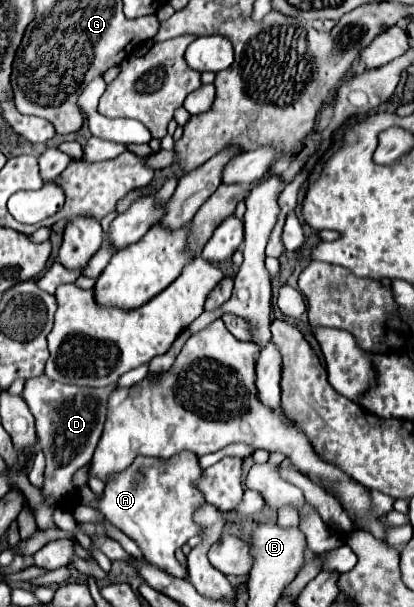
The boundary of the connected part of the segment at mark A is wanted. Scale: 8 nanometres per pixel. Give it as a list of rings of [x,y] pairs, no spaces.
[[[185,453],[181,459],[173,459],[173,463],[161,463],[161,459],[139,455],[131,467],[105,485],[101,501],[95,499],[87,485],[79,487],[77,495],[81,503],[99,507],[111,525],[135,539],[145,561],[173,577],[185,577],[185,567],[175,559],[175,551],[203,531],[203,527],[195,523],[195,511],[207,503],[205,495],[195,487],[199,477],[201,467],[195,455]]]

